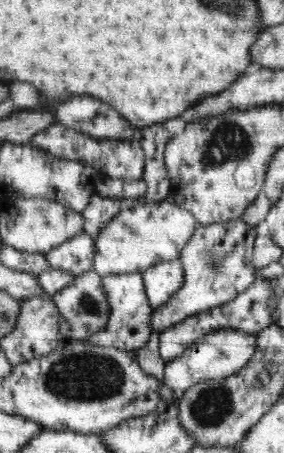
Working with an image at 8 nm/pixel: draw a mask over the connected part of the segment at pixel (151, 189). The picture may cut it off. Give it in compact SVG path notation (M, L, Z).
M154 123L139 128L136 138L145 153L142 179L146 182L146 194L142 200L146 203L164 201L171 193L171 178L166 170L164 155L166 144L173 136L163 123Z

